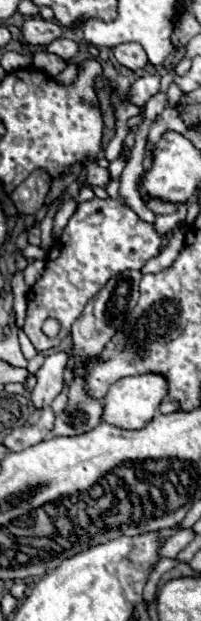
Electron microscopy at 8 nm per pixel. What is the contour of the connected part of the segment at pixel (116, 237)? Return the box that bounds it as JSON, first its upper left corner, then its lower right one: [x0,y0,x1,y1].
[24,197,162,351]

